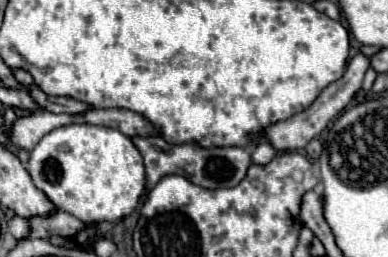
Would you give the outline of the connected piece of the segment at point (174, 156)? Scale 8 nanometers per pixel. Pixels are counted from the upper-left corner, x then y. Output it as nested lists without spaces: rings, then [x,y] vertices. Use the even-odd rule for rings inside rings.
[[[134,136],[132,144],[136,144],[144,160],[146,191],[152,190],[156,182],[168,174],[186,176],[190,182],[204,188],[232,188],[246,176],[248,166],[252,164],[250,154],[244,148],[204,148],[196,142],[168,144],[160,136]]]

